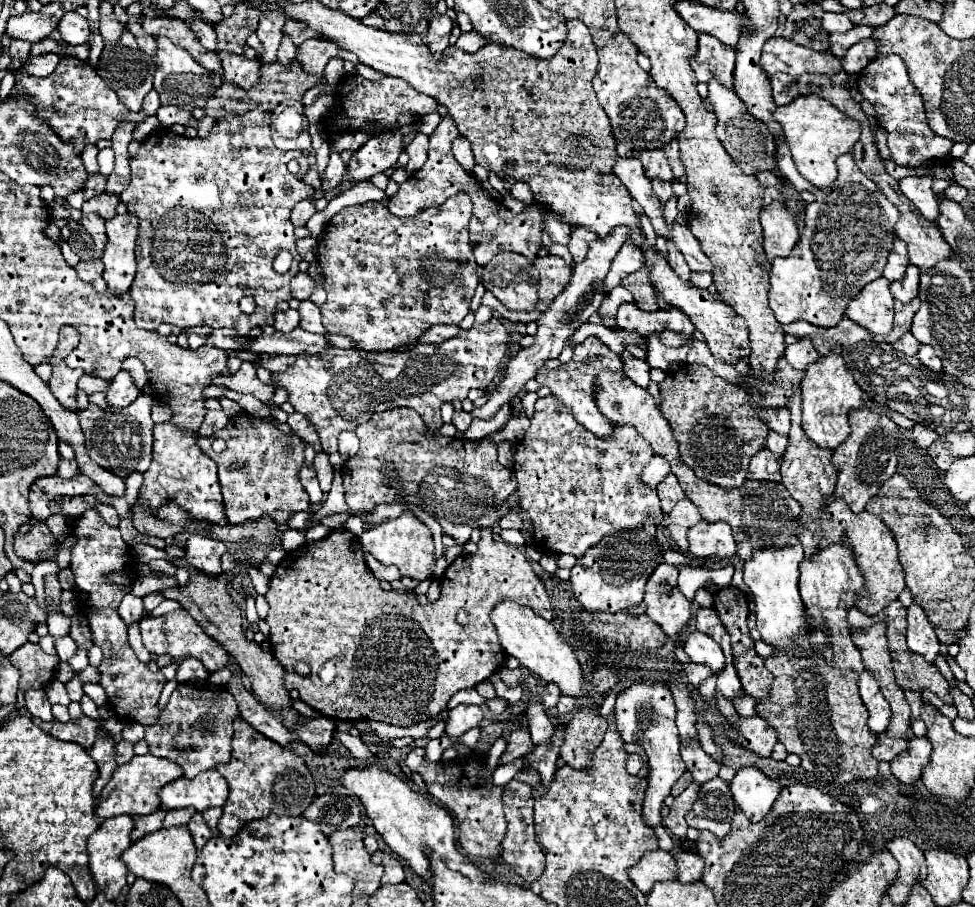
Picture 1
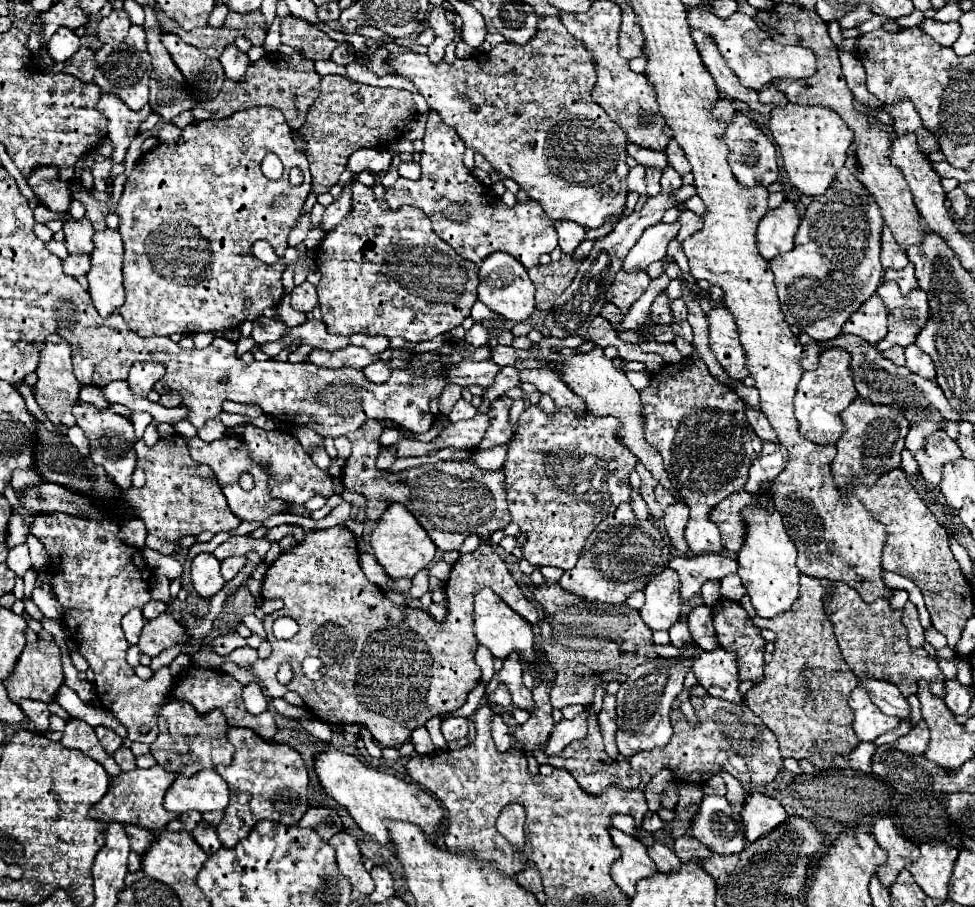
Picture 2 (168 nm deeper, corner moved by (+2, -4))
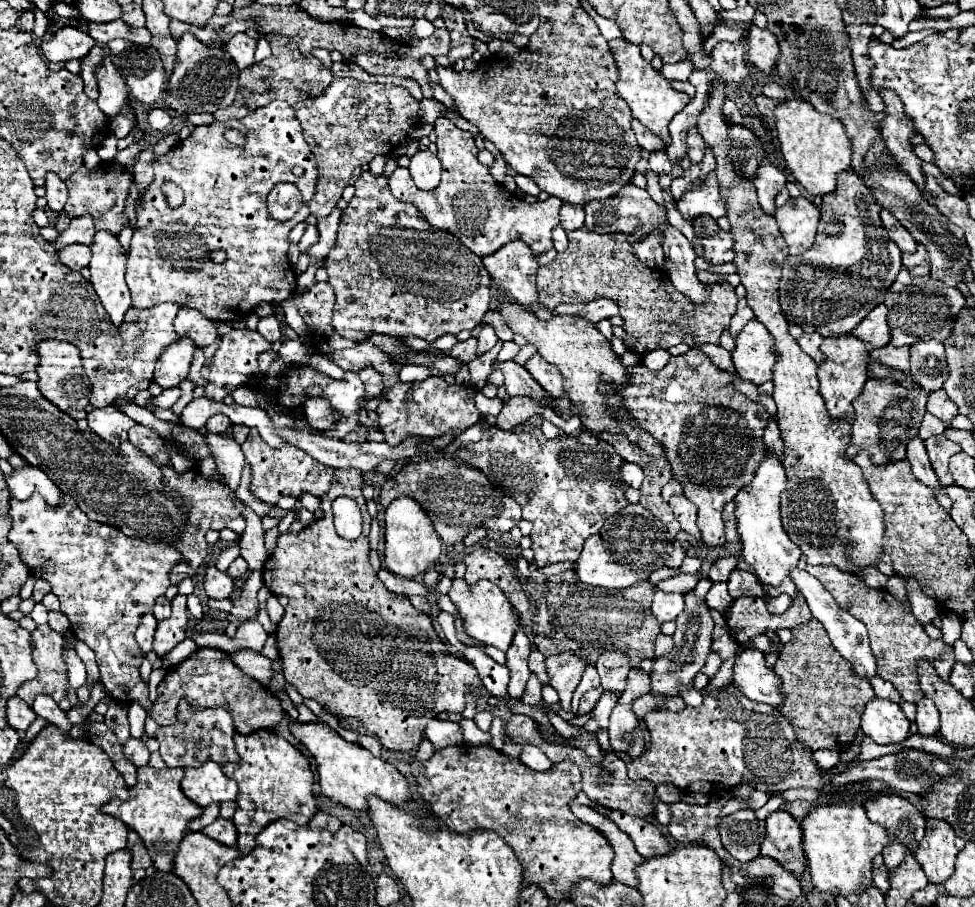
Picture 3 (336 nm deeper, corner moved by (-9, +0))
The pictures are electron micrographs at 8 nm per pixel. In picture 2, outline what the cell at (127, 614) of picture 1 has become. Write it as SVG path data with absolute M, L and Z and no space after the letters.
M137 608L129 610L129 612L125 614L125 618L121 620L121 624L123 624L123 632L125 632L127 642L129 642L129 644L137 644L139 632L141 632L141 628L143 628L143 624L145 624L145 616L141 614L141 610L137 610Z

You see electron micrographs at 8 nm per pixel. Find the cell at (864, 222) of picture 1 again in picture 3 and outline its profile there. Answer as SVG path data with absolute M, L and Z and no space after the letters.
M852 170L840 172L836 178L836 190L822 198L820 210L822 218L814 244L808 252L802 252L800 256L788 256L784 260L778 294L782 314L790 324L798 324L804 328L804 332L818 332L826 338L852 332L874 306L884 302L888 286L902 268L902 252L892 240L888 240L888 230L880 220L880 206L876 200L872 200L872 194Z

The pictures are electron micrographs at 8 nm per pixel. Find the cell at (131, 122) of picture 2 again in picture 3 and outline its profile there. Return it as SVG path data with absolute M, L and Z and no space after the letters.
M104 56L100 66L96 68L96 82L100 86L100 96L96 102L104 114L116 116L116 114L120 114L122 108L126 108L130 104L130 100L128 100L130 96L128 96L124 78L118 74L116 66L112 64L112 60L108 56Z

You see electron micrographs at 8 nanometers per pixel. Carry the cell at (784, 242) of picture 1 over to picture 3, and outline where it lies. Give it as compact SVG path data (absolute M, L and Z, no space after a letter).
M790 198L782 208L776 210L780 232L788 244L792 256L806 252L816 236L816 226L820 220L820 208L816 208L806 198Z

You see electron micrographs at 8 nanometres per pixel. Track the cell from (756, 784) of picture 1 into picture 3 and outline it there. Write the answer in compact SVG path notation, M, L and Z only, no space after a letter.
M774 812L766 818L766 838L762 842L762 856L776 860L798 880L806 870L806 856L802 850L800 824L788 812Z

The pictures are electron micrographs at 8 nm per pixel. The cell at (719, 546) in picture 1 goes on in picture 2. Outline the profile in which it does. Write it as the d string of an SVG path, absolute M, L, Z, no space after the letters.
M679 362L679 364L663 364L661 370L649 374L651 384L641 392L643 414L645 414L645 436L647 442L653 444L665 460L665 468L669 478L679 490L683 502L691 508L691 518L685 528L685 540L693 554L715 552L723 554L721 534L717 524L709 520L711 508L719 502L719 498L727 498L737 490L743 490L749 466L759 456L763 442L757 438L753 428L745 416L745 402L731 392L729 388L721 386L717 378L713 378L705 366L705 362Z

